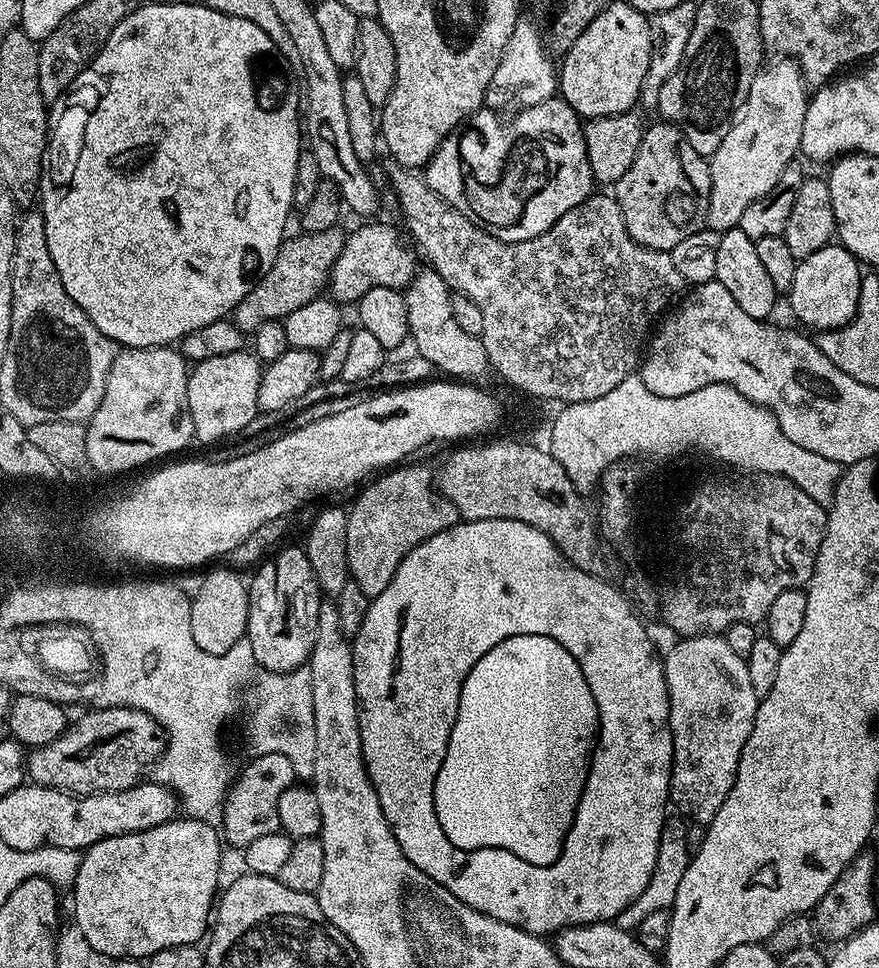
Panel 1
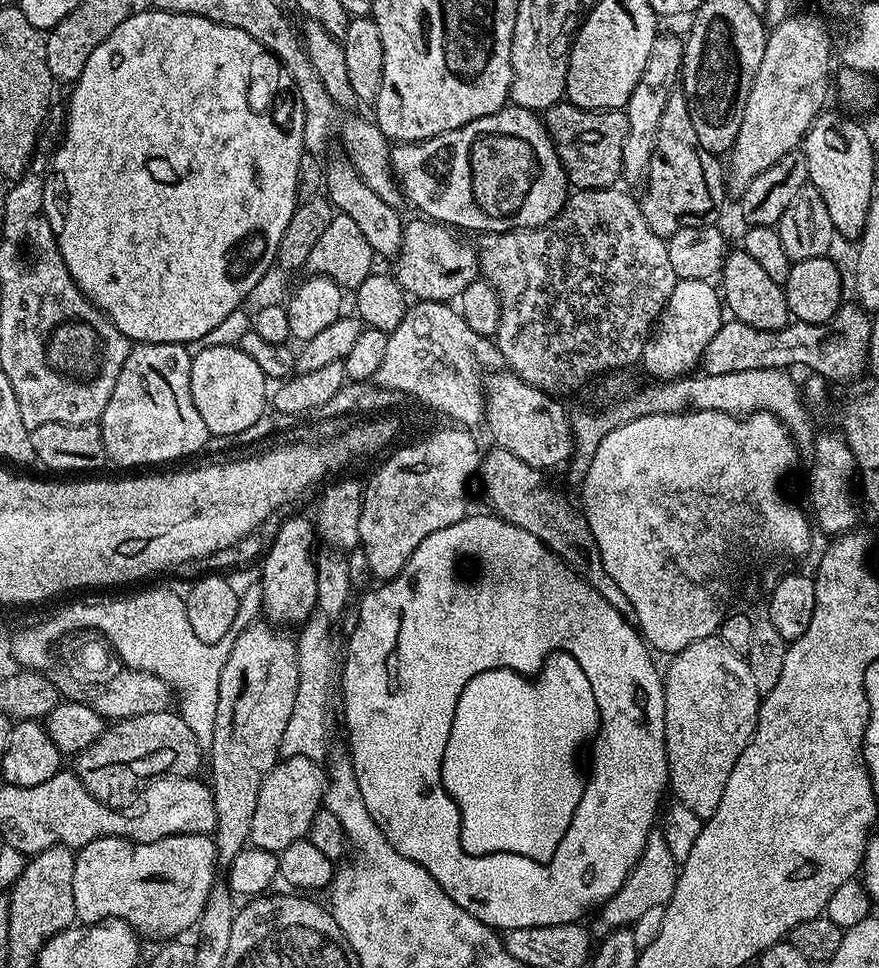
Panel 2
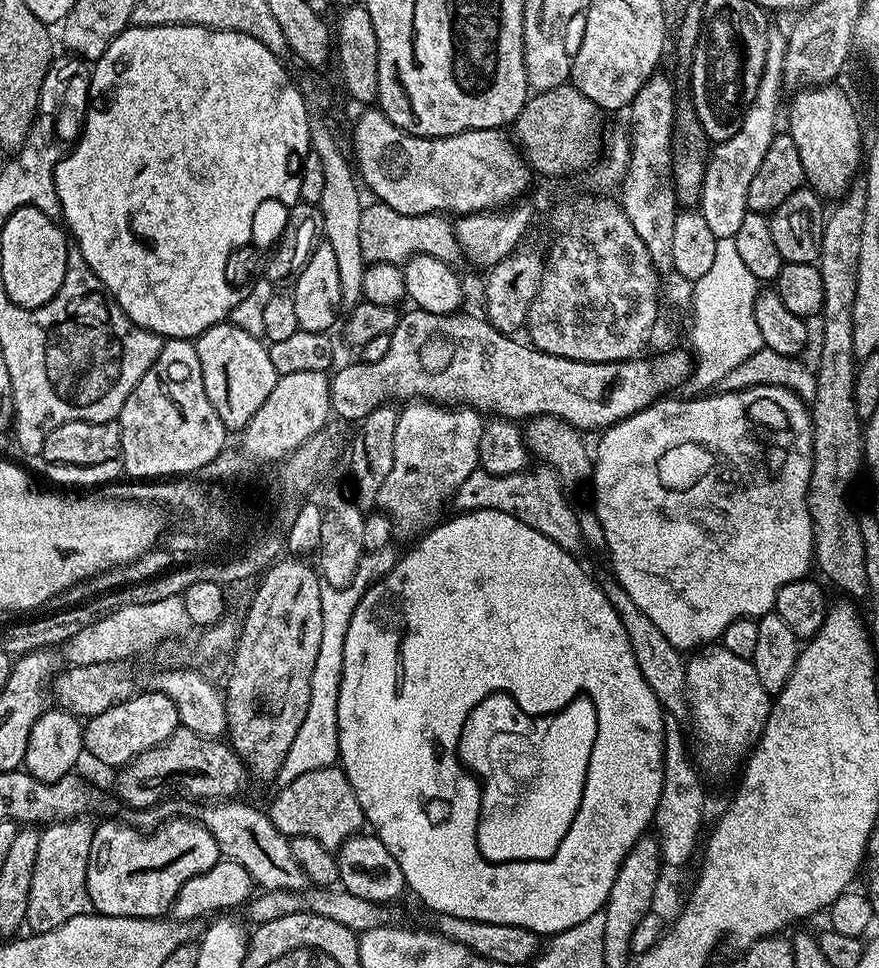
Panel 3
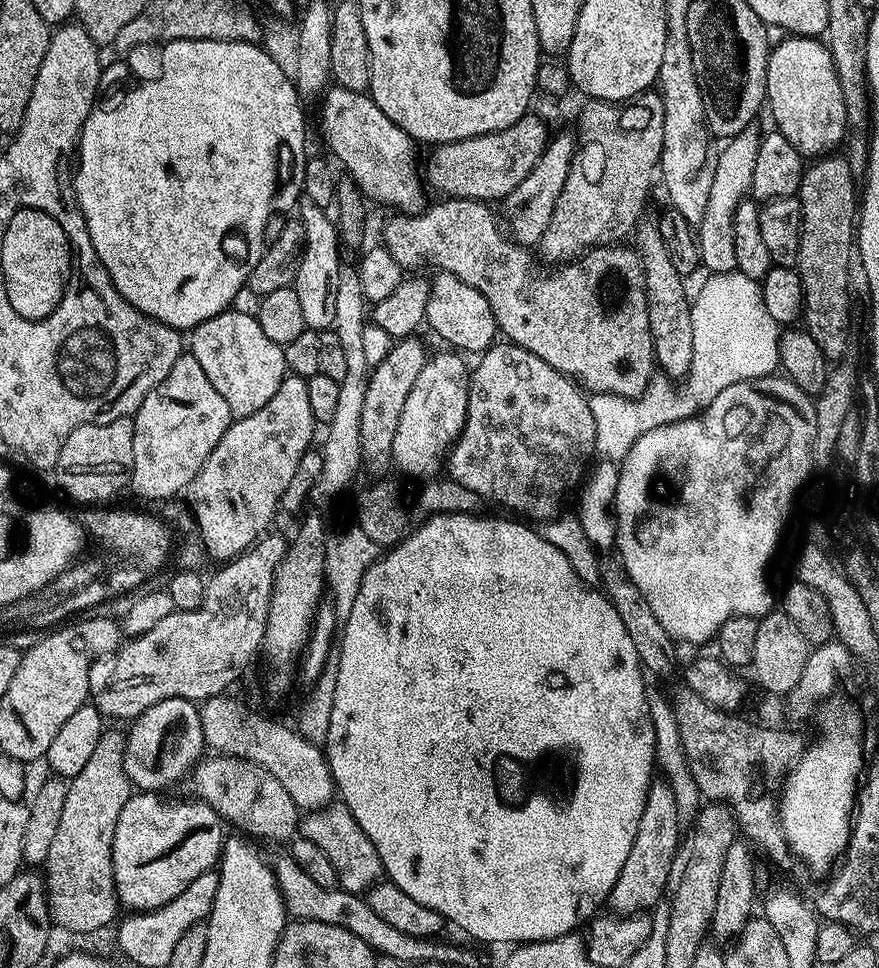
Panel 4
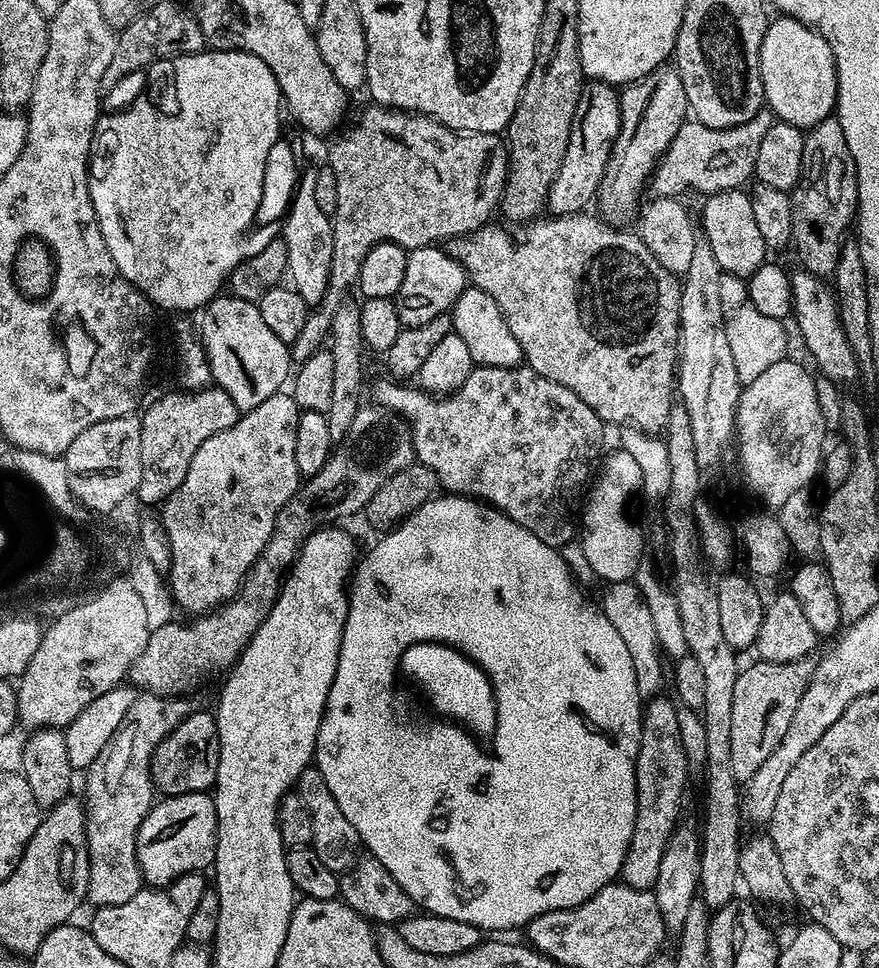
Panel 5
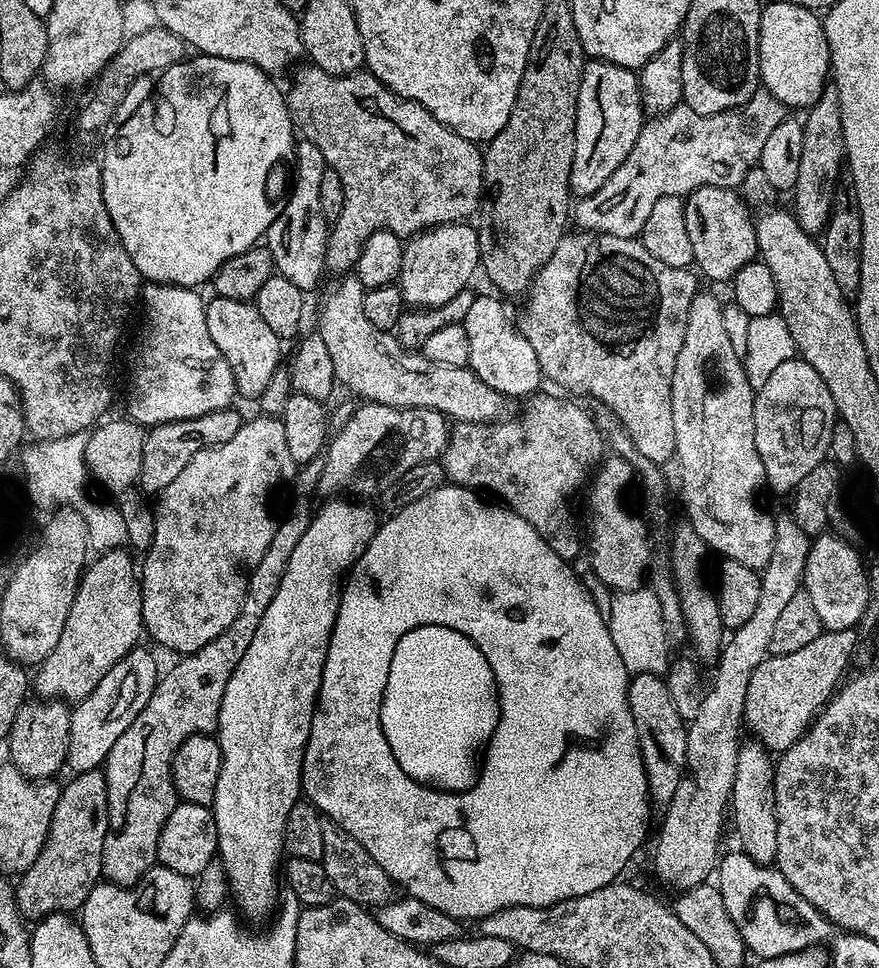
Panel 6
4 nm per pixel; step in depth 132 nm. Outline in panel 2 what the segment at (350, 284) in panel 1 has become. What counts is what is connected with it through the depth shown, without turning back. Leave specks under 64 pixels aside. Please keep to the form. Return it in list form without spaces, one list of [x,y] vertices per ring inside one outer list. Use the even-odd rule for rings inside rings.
[[[416,219],[420,220],[407,221],[404,241],[394,257],[396,280],[404,287],[405,293],[417,301],[455,301],[460,292],[470,286],[470,282],[478,279],[480,257],[477,249],[473,245],[471,248],[466,241],[459,240],[456,237],[459,235],[439,220]]]

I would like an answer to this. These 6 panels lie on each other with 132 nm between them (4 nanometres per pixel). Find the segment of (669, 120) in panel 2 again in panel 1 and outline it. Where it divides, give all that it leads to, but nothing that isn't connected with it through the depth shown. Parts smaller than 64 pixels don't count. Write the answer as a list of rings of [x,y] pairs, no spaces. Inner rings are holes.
[[[655,123],[645,127],[638,154],[630,170],[618,178],[614,195],[630,238],[647,248],[671,252],[689,231],[688,219],[696,212],[696,192],[710,190],[710,170],[708,160],[686,142],[686,134],[678,126]]]

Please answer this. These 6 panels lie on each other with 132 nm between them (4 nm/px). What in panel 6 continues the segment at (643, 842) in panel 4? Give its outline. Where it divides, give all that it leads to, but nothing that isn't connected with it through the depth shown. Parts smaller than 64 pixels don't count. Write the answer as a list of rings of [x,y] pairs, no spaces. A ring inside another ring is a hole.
[[[635,673],[628,681],[628,705],[638,734],[640,753],[644,758],[648,794],[651,803],[657,809],[663,810],[674,798],[688,766],[686,722],[678,714],[678,709],[674,707],[674,698],[670,698],[668,682],[664,676]]]

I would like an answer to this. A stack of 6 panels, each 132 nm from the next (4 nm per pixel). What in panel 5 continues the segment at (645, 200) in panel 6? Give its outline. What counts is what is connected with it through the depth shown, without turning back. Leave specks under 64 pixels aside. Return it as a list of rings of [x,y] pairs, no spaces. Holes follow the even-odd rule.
[[[768,110],[754,114],[750,122],[729,128],[711,128],[699,124],[695,118],[689,119],[660,157],[650,181],[651,191],[653,188],[656,196],[679,197],[680,192],[688,192],[691,188],[703,194],[743,189],[744,183],[753,179],[758,149],[762,147],[762,138],[766,138],[766,130],[770,130],[773,122],[774,117]]]

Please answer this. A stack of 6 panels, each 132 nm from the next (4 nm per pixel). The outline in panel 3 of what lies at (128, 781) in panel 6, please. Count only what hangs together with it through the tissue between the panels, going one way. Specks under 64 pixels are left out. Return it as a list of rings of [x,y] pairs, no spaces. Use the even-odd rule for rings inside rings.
[[[88,818],[61,820],[49,824],[40,833],[38,858],[34,861],[34,876],[30,881],[30,904],[26,906],[26,924],[32,932],[45,932],[70,922],[75,916],[93,911],[86,890],[86,866],[90,862],[90,842],[93,821]]]

